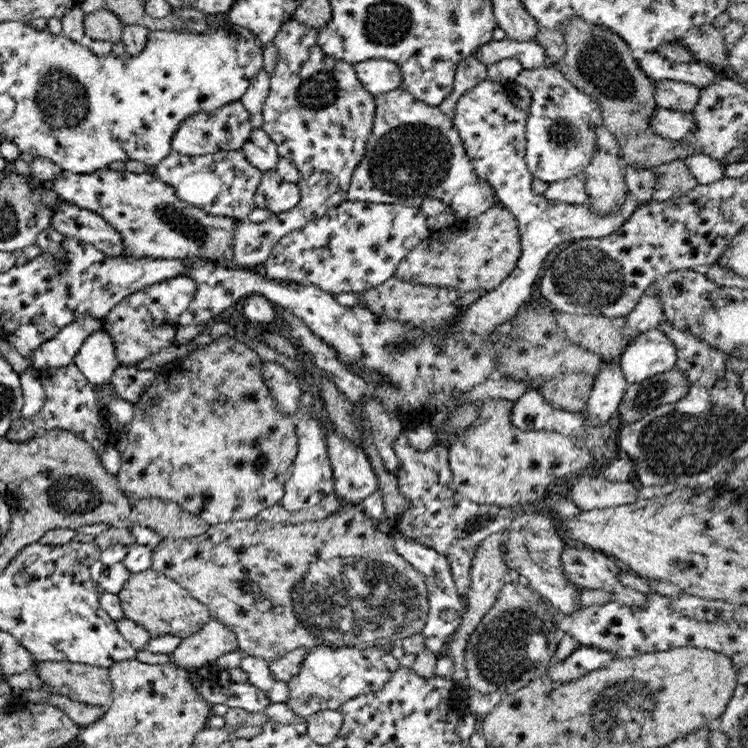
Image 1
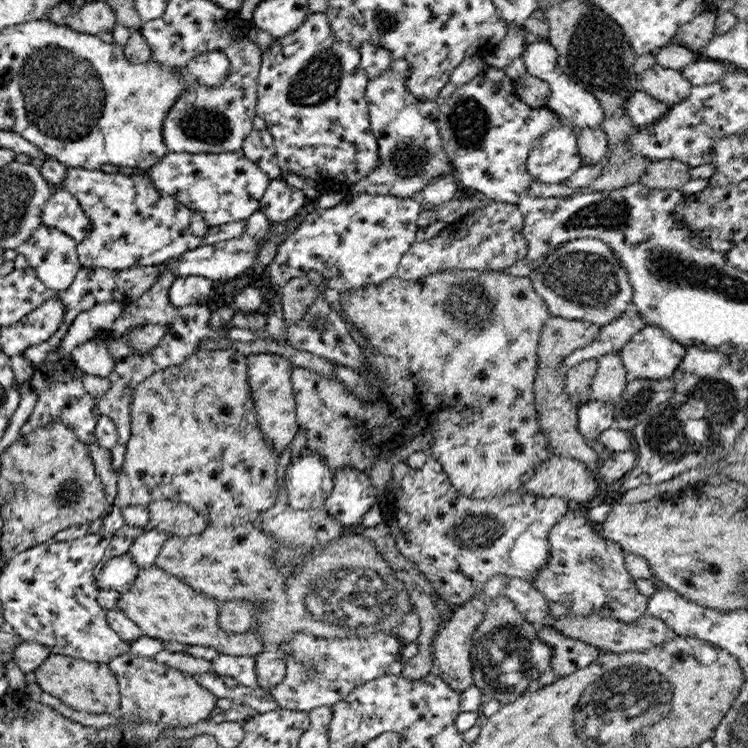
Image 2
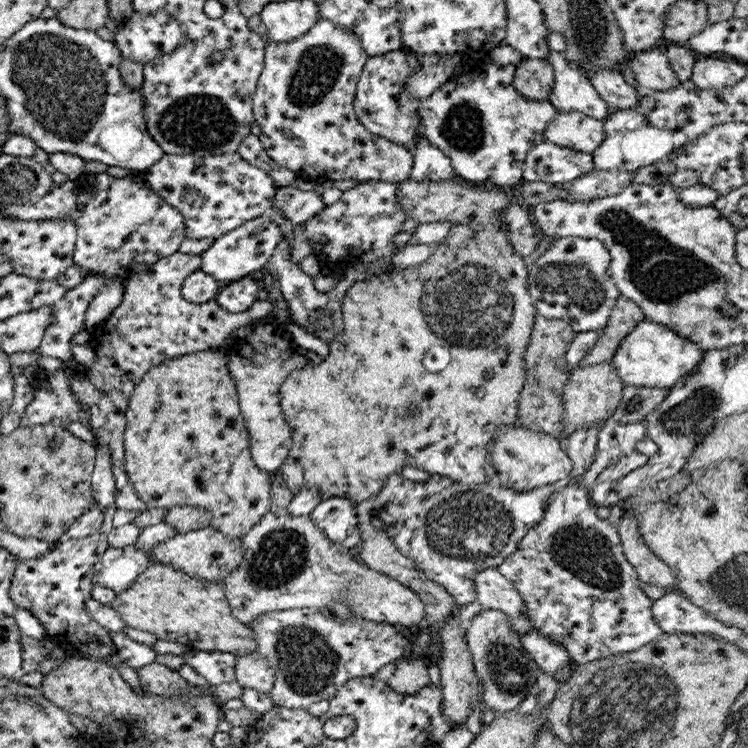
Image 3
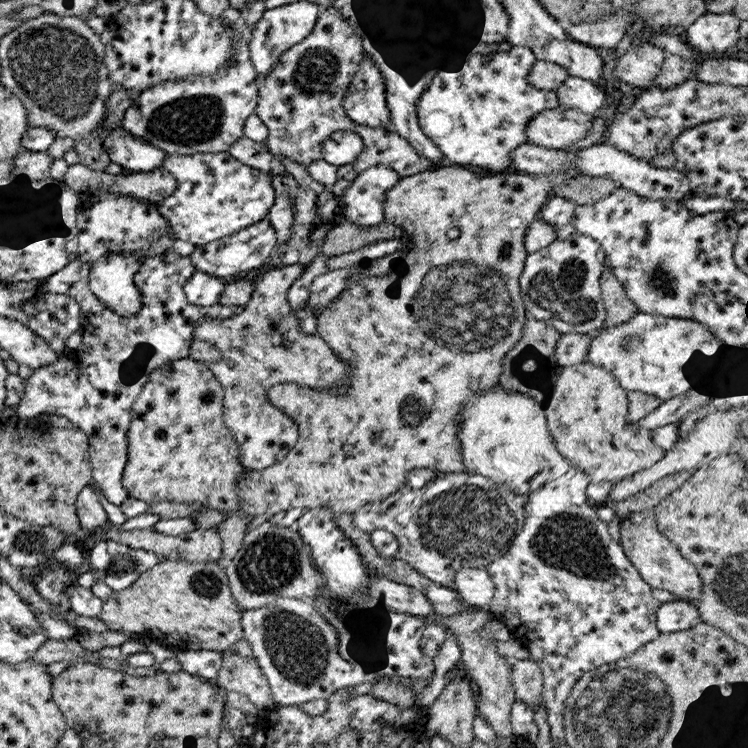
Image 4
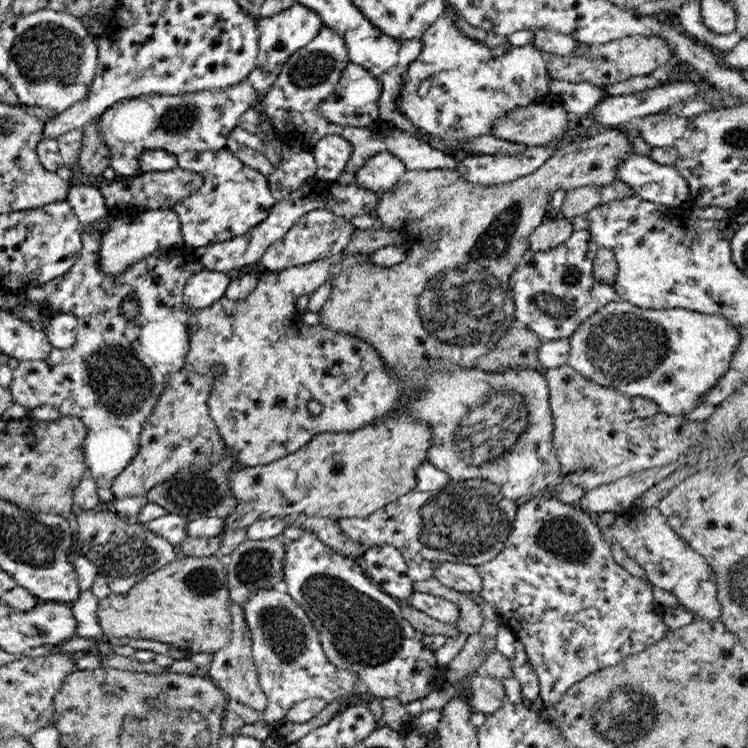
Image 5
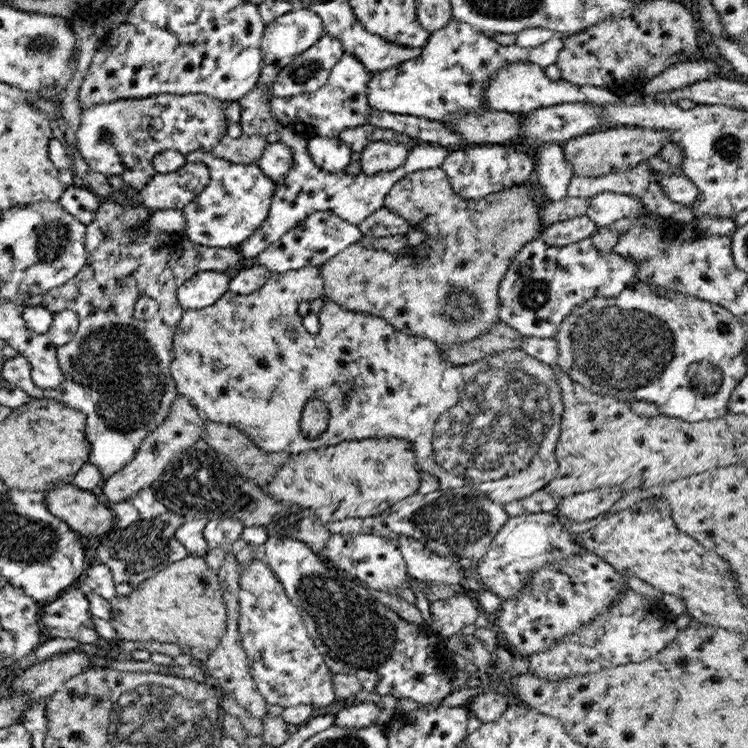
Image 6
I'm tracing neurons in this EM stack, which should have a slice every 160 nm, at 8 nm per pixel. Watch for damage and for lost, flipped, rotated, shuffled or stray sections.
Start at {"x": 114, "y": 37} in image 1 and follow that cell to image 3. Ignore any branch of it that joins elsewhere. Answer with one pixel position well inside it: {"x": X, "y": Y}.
{"x": 89, "y": 12}

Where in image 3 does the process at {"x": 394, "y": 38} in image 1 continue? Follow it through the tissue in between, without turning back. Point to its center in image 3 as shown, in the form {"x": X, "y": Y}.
{"x": 442, "y": 15}

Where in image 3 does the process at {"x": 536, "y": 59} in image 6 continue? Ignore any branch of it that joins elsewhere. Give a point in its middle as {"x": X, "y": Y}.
{"x": 476, "y": 120}

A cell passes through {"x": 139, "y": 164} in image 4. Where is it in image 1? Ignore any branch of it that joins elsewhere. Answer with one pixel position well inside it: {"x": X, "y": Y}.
{"x": 83, "y": 112}

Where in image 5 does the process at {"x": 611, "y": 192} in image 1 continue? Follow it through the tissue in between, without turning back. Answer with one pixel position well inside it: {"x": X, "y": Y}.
{"x": 533, "y": 126}

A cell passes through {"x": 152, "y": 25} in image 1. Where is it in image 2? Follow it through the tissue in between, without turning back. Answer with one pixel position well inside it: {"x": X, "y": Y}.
{"x": 122, "y": 2}

